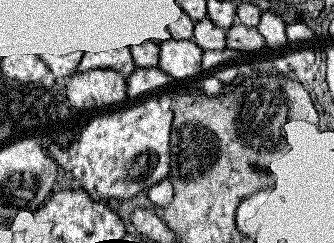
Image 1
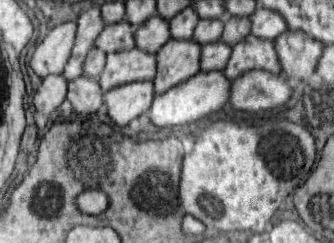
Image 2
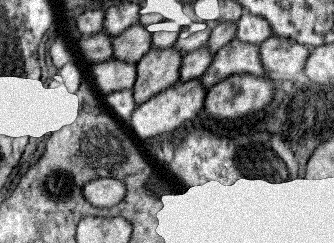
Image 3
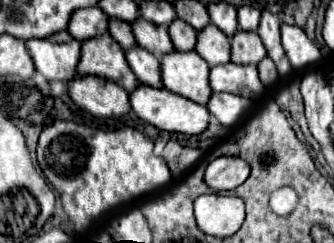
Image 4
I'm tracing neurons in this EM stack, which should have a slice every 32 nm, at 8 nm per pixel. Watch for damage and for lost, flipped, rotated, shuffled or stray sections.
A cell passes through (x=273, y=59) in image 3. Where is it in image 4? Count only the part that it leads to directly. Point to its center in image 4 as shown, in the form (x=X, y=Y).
(x=55, y=60)

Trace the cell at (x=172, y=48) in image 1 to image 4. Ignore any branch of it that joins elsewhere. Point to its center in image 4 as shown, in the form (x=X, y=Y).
(x=187, y=75)

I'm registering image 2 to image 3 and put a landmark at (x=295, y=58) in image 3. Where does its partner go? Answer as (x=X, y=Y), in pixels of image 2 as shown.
(x=306, y=57)

